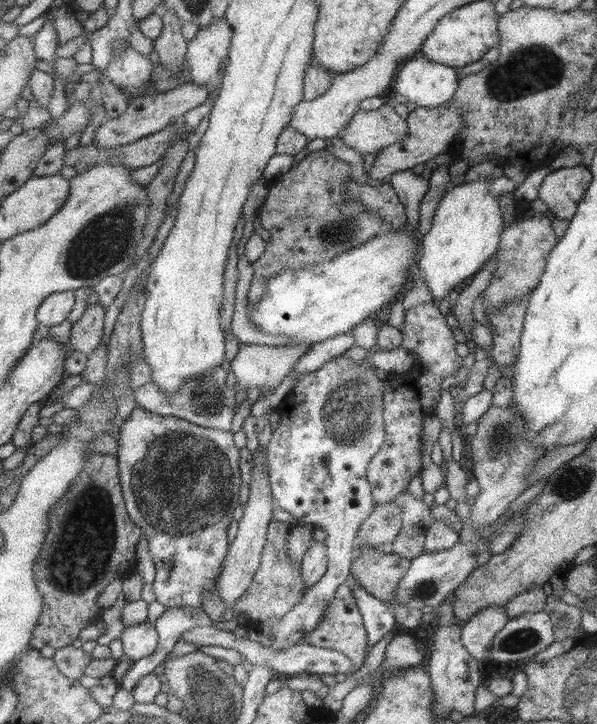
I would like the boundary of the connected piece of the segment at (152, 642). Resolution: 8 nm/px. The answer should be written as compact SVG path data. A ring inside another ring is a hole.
M146 620L142 624L124 628L120 641L122 642L123 655L134 662L149 656L155 650L158 634L153 624Z

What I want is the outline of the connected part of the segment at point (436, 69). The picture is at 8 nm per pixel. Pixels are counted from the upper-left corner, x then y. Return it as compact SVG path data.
M420 53L402 62L396 73L395 84L391 85L395 89L396 95L418 107L436 108L445 105L458 88L458 70L430 62Z

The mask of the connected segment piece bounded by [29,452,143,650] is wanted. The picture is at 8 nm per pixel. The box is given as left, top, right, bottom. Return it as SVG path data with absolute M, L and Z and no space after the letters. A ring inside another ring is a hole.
M88 452L83 461L83 469L75 477L67 491L47 513L47 533L42 541L37 558L33 560L33 570L37 593L42 597L42 610L31 633L29 644L39 650L45 645L59 649L71 644L77 635L100 617L97 598L103 588L113 580L123 580L127 574L135 572L136 545L143 537L127 514L119 482L118 460L115 454Z

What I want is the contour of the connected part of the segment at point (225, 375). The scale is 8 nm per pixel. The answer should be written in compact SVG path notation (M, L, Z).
M219 366L213 370L197 376L197 378L187 378L179 384L175 394L163 394L157 384L149 384L137 387L132 392L136 406L145 408L149 412L163 416L176 416L202 427L219 429L222 431L231 430L231 421L235 415L235 393L237 388L232 386L229 372Z

